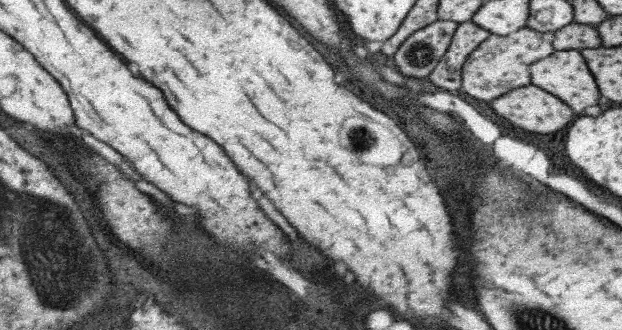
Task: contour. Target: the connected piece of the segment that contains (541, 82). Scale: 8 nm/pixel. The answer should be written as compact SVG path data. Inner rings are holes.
M573 49L569 51L555 51L535 63L529 65L529 75L531 75L531 85L559 97L567 107L571 107L571 111L583 111L589 105L595 105L599 99L595 81L591 77L591 73L585 67L585 61L581 59L581 55Z

